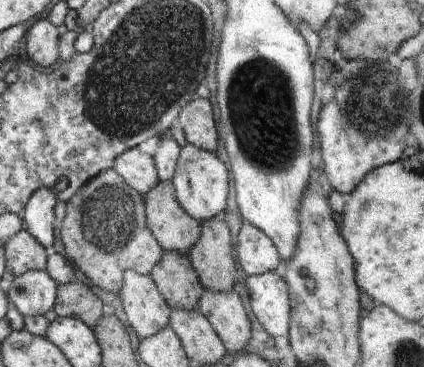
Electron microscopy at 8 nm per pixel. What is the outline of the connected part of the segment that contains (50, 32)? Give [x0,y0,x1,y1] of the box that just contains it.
[26,19,58,68]

